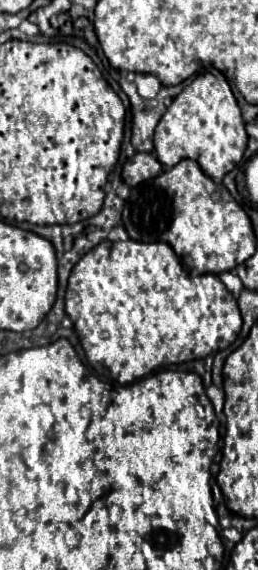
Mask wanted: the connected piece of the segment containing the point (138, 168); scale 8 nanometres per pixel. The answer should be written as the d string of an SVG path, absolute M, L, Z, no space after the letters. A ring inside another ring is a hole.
M135 153L125 165L123 165L123 181L129 187L137 187L143 181L149 181L163 173L163 165L157 161L153 153Z

